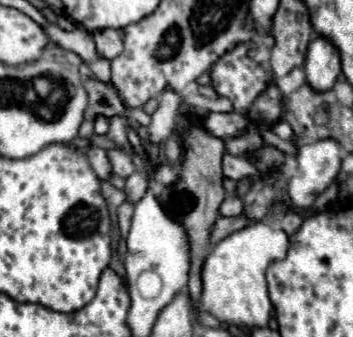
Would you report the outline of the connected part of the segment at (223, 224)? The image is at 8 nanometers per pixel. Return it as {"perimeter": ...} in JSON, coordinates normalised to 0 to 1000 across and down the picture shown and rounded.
{"perimeter":[[[688,635],[666,641],[666,647],[637,647],[637,641],[615,647],[615,659],[603,671],[603,688],[598,688],[598,730],[609,730],[637,700],[649,700],[649,694],[660,694],[660,688],[705,671],[705,665],[711,665],[711,653],[700,641],[688,641]]]}

